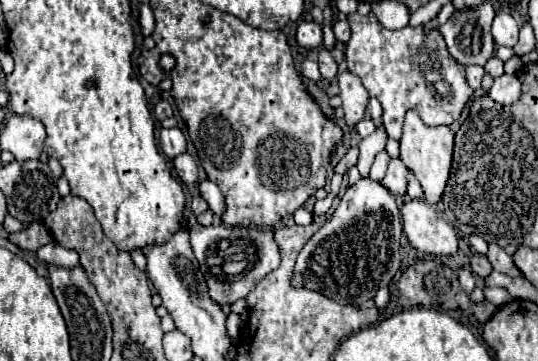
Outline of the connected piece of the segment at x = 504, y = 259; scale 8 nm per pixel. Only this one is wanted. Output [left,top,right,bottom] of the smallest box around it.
[487,244,521,276]

